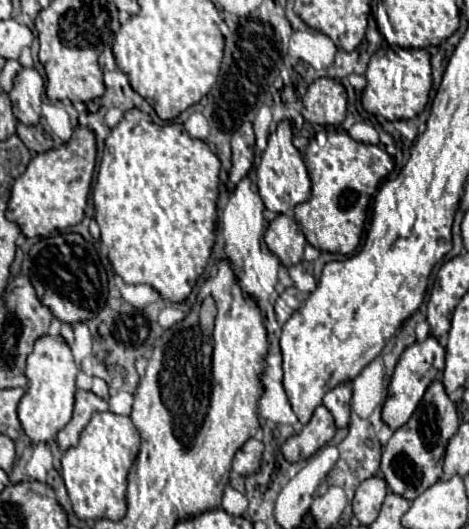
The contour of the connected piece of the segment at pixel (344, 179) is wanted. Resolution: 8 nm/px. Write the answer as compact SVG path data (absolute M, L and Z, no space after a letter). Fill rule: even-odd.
M324 129L310 139L304 163L312 181L312 193L308 201L294 207L294 219L312 247L350 255L360 243L370 199L376 195L380 181L394 169L394 161L378 145L358 143L338 129Z

